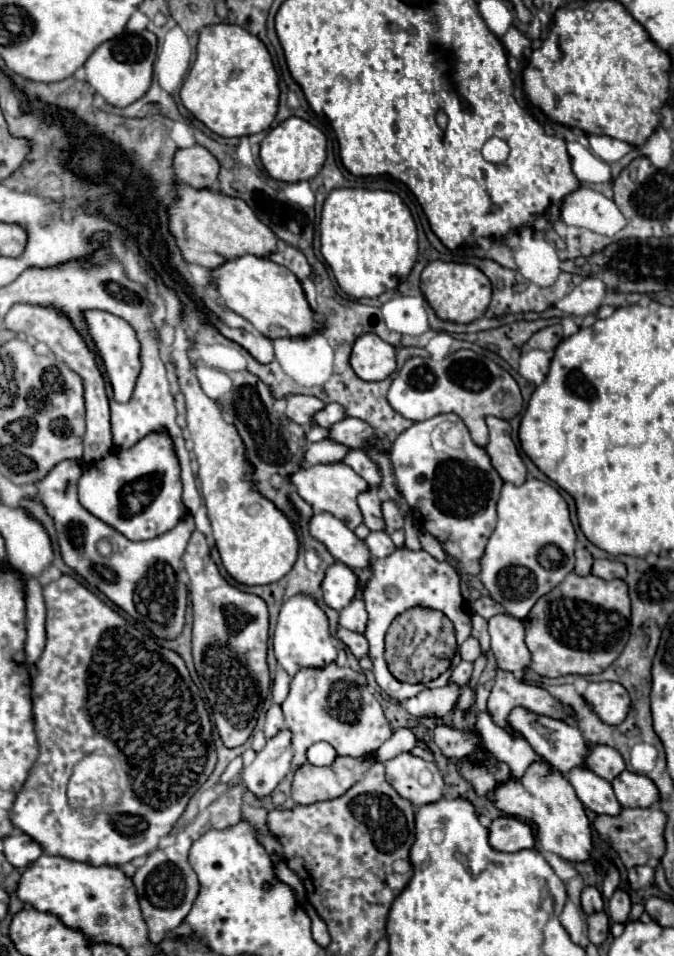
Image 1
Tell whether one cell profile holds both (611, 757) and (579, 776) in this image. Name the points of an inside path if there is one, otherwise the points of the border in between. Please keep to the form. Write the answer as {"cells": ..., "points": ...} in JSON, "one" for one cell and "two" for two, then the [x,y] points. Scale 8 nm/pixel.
{"cells":"two","points":[[585,766],[598,775],[598,777],[611,782]]}

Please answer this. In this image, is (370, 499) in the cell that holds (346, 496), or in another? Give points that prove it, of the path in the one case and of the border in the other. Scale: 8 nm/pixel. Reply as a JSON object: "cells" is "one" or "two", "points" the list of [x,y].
{"cells":"two","points":[[363,524],[362,512],[358,507],[357,498],[362,491],[365,491],[369,487],[369,485]]}

